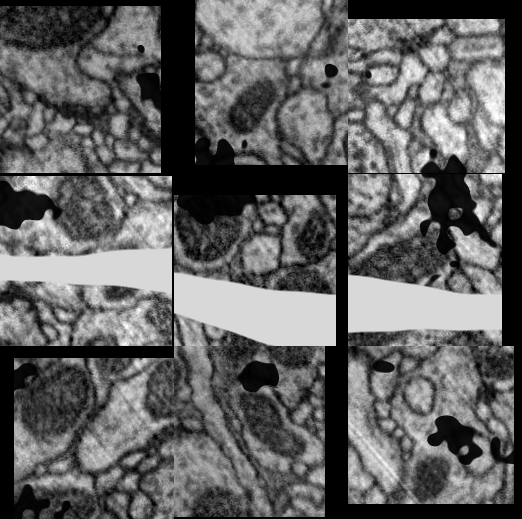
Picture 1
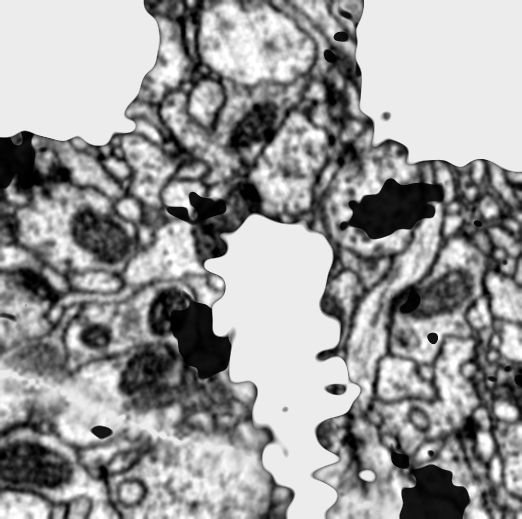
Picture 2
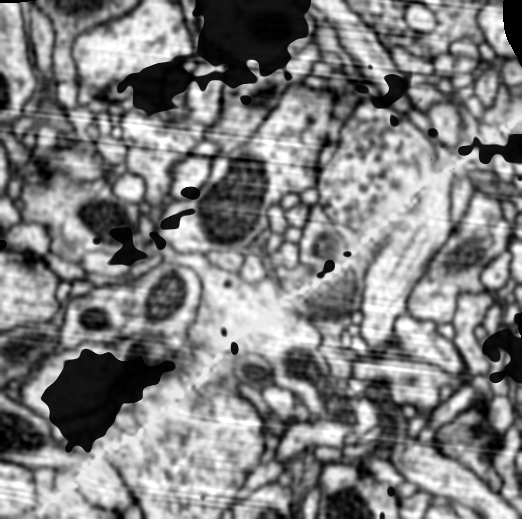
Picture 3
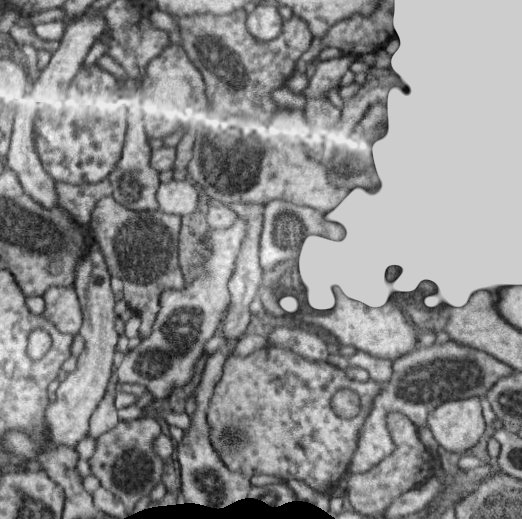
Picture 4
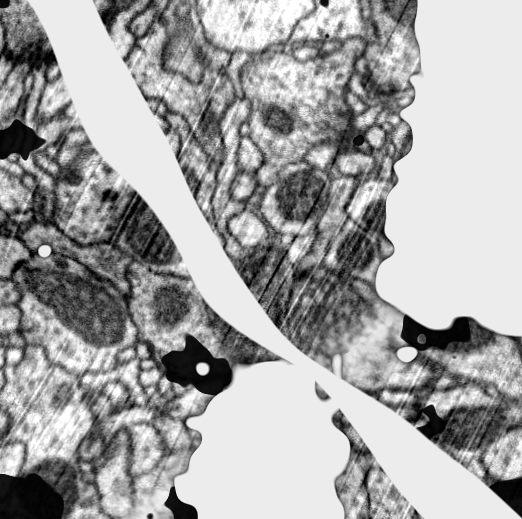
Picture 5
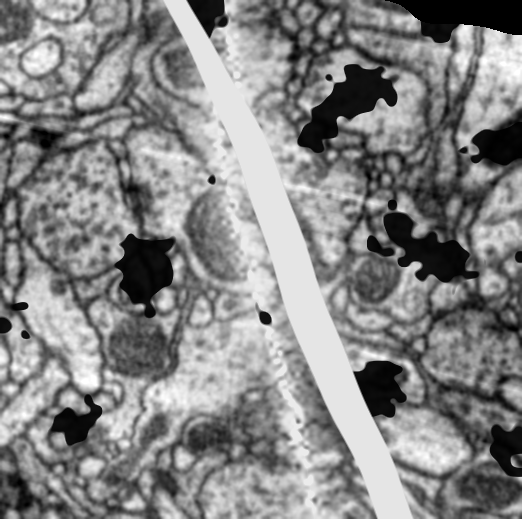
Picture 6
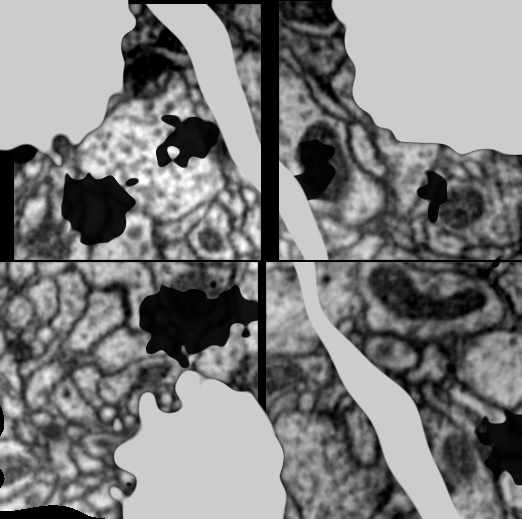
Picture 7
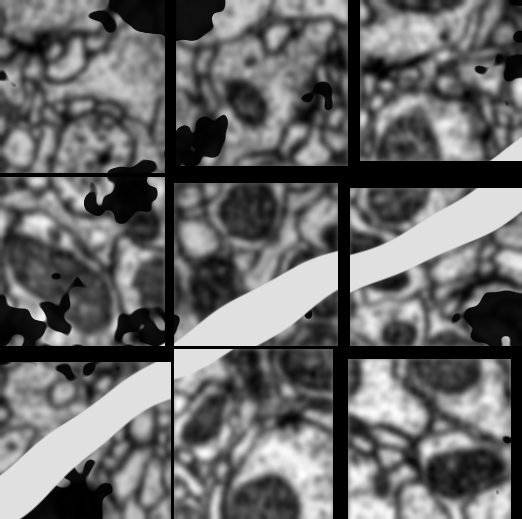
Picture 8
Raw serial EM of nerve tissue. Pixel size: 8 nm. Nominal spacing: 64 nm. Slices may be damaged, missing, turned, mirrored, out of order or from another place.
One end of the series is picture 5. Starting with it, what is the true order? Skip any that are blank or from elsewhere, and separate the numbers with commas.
5, 8, 1, 4, 2, 3, 6, 7

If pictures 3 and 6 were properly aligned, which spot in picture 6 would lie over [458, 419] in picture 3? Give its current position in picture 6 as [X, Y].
[11, 475]

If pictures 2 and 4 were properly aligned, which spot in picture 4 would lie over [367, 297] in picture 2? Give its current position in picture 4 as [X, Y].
[88, 224]

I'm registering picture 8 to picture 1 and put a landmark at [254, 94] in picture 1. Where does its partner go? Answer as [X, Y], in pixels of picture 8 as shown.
[234, 80]

